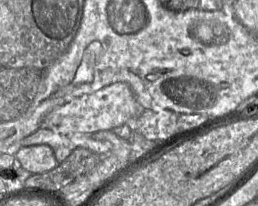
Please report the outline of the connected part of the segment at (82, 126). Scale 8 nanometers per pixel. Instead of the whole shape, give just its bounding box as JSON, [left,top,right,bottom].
[41,82,140,134]

